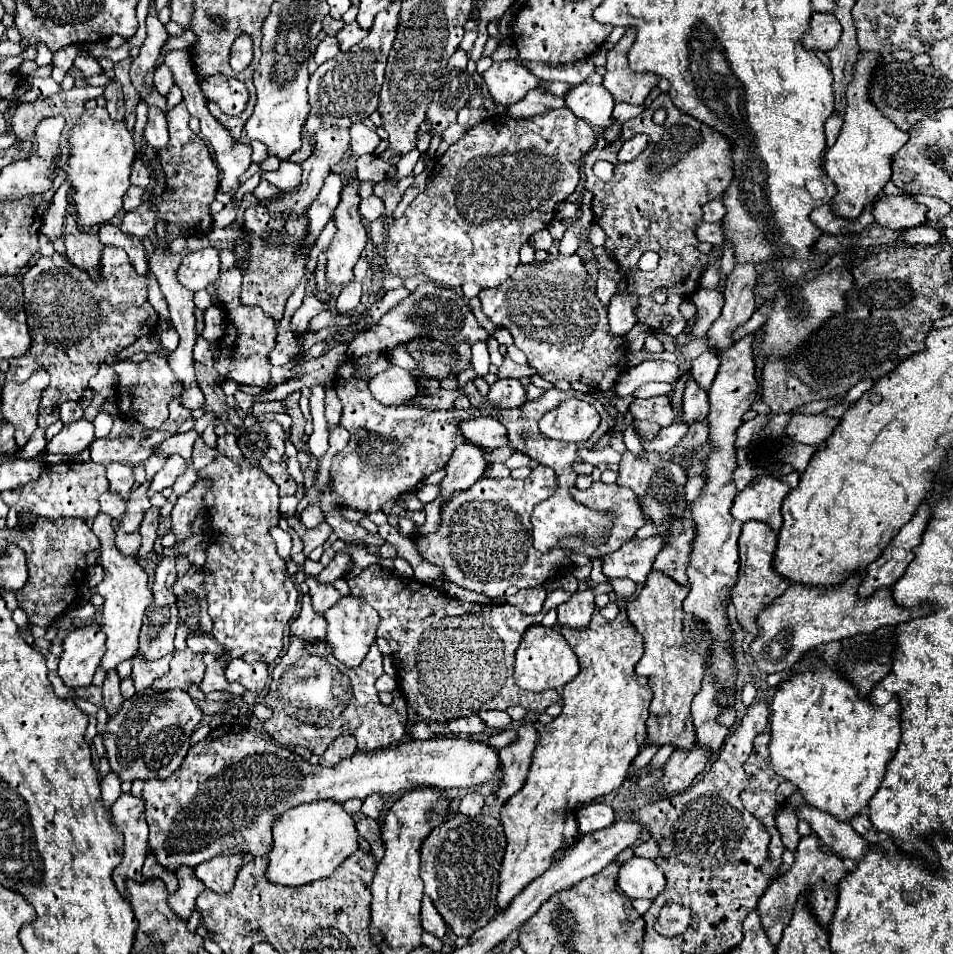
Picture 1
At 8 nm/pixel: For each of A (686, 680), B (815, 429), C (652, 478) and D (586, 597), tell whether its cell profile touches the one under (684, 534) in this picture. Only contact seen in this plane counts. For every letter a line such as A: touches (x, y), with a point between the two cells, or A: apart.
A: touches (669, 576)
B: apart
C: touches (680, 519)
D: apart

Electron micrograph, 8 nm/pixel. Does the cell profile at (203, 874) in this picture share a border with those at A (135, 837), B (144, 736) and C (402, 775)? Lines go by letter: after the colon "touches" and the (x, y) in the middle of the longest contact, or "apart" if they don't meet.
A: apart
B: apart
C: touches (219, 855)

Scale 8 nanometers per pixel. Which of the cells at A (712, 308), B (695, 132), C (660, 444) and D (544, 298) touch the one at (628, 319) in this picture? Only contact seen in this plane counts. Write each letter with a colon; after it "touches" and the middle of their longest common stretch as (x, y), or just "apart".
A: apart
B: touches (634, 304)
C: apart
D: touches (608, 327)

